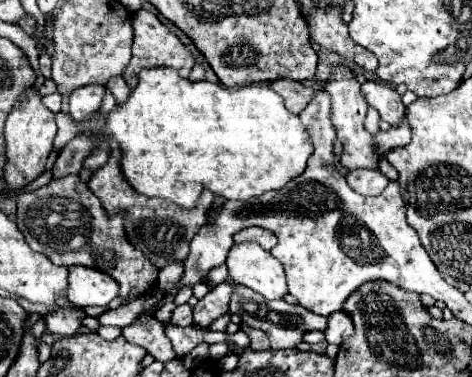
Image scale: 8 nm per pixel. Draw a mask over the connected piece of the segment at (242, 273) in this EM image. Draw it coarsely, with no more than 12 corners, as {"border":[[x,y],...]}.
{"border":[[258,242],[234,244],[232,282],[270,300],[288,292],[282,264]]}

